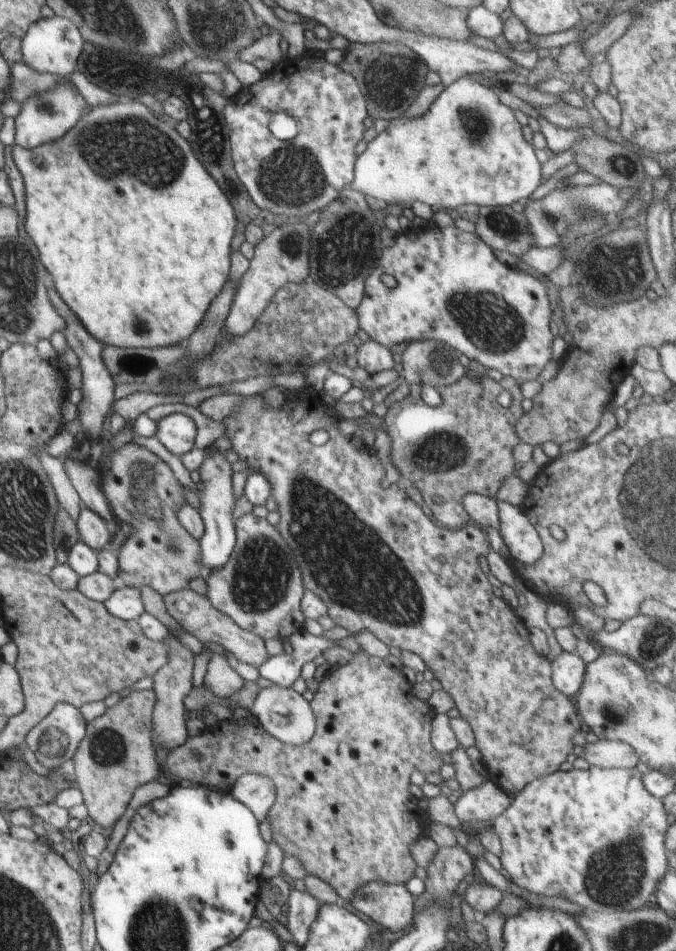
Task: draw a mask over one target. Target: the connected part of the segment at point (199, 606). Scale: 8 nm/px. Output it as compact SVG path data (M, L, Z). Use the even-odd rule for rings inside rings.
M182 589L181 591L170 593L163 596L167 613L192 636L195 636L201 643L212 642L212 644L220 644L226 650L233 661L248 663L258 668L262 663L265 663L269 658L269 653L266 651L264 639L257 634L244 630L230 618L212 606L209 598L200 595L199 591L191 589Z

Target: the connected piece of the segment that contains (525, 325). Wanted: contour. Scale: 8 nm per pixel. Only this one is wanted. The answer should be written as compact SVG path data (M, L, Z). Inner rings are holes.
M427 223L422 227L409 228L395 234L394 244L383 247L372 274L365 280L365 291L360 304L356 308L356 315L359 328L362 328L373 341L389 349L401 342L410 344L412 341L440 341L453 346L470 360L476 360L486 370L498 370L504 377L512 377L522 382L536 379L544 366L552 359L552 344L555 337L550 329L550 319L555 317L552 308L550 308L550 298L548 297L546 284L532 276L530 272L522 270L522 268L512 268L510 265L500 262L493 250L475 232L461 231L454 225L443 228Z

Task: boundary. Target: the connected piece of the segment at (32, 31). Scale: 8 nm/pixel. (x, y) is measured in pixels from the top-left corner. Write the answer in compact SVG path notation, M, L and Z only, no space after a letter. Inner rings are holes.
M56 15L40 18L29 26L21 38L22 61L39 73L68 76L77 70L79 52L82 52L84 43L81 32L70 19Z

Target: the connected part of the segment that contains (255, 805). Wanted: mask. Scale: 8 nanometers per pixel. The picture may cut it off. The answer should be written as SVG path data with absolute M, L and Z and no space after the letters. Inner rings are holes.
M246 772L236 779L236 784L228 794L247 806L261 823L267 820L276 791L271 778Z

